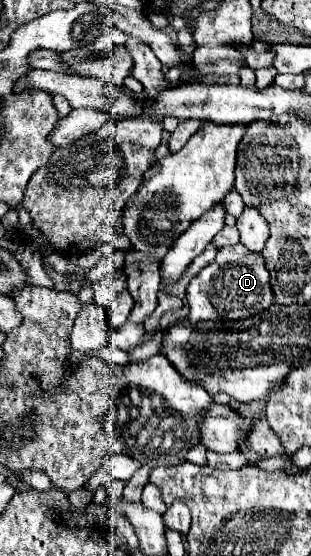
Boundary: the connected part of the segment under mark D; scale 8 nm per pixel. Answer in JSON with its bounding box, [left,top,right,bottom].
[186,243,276,325]

